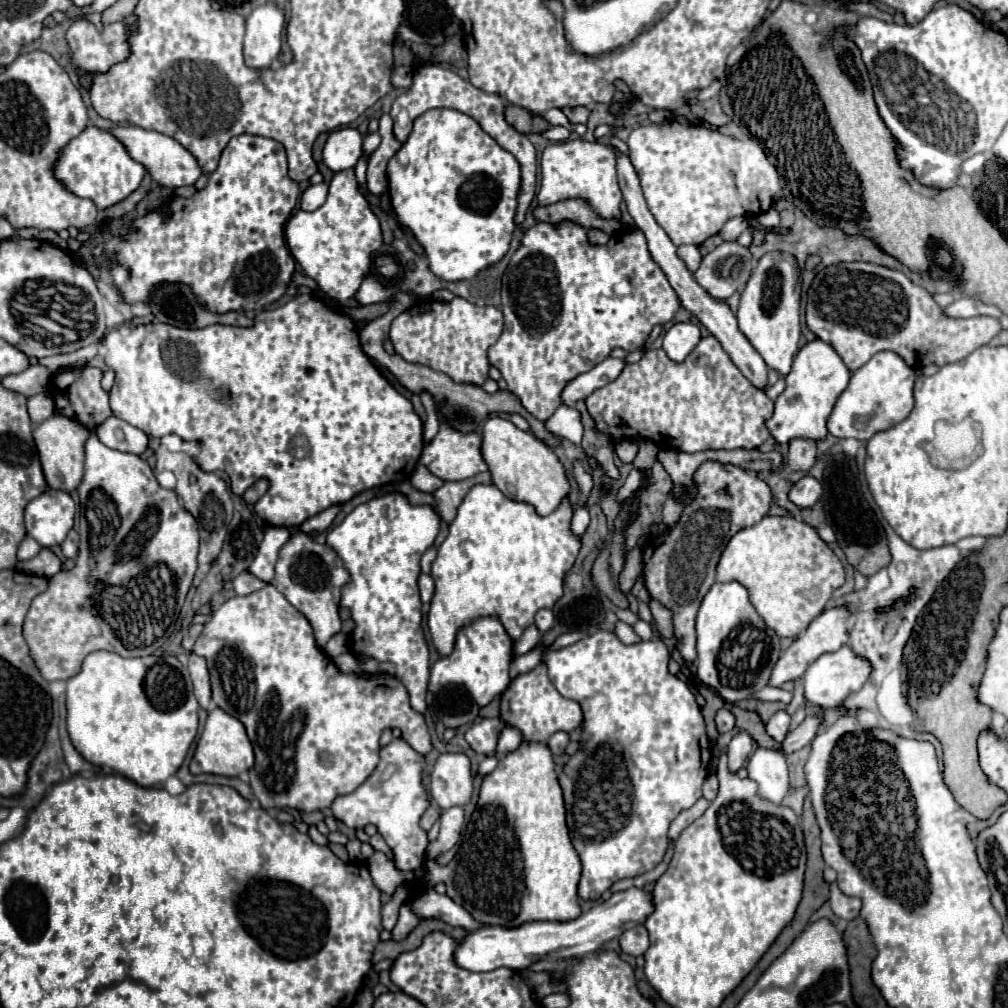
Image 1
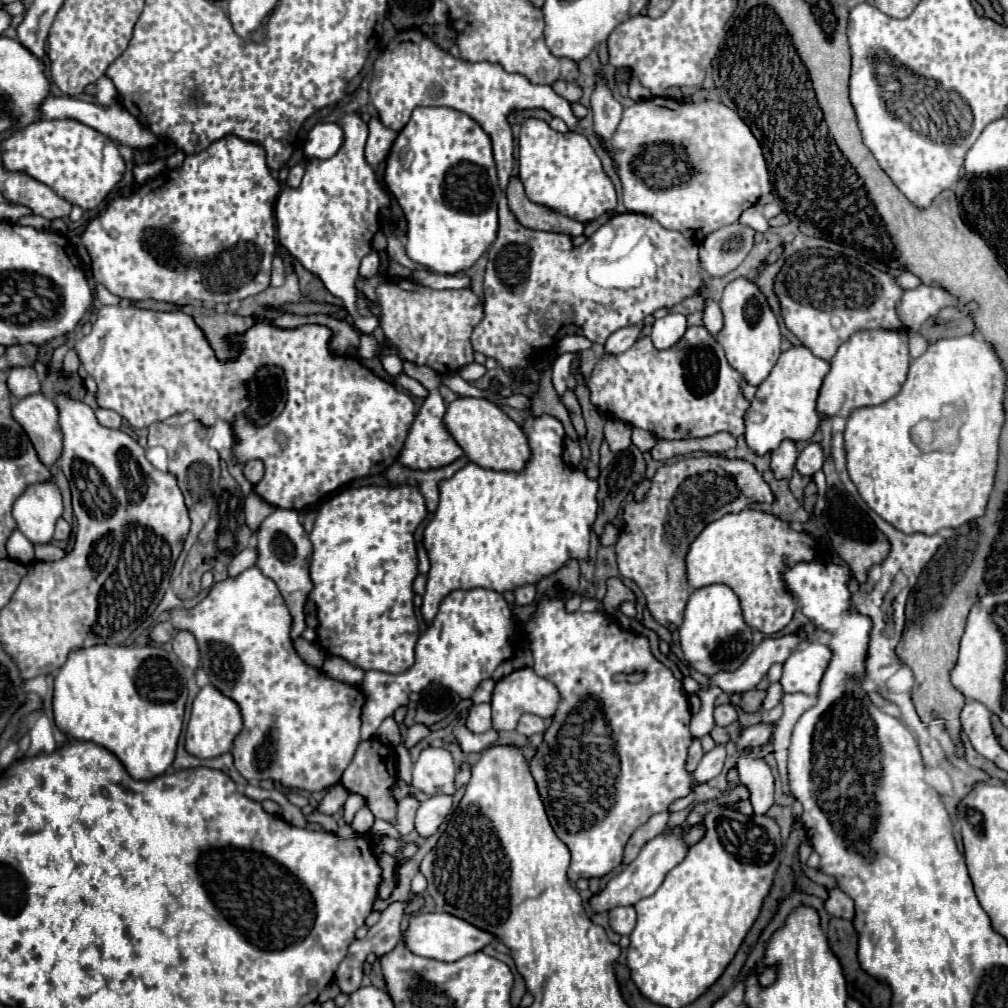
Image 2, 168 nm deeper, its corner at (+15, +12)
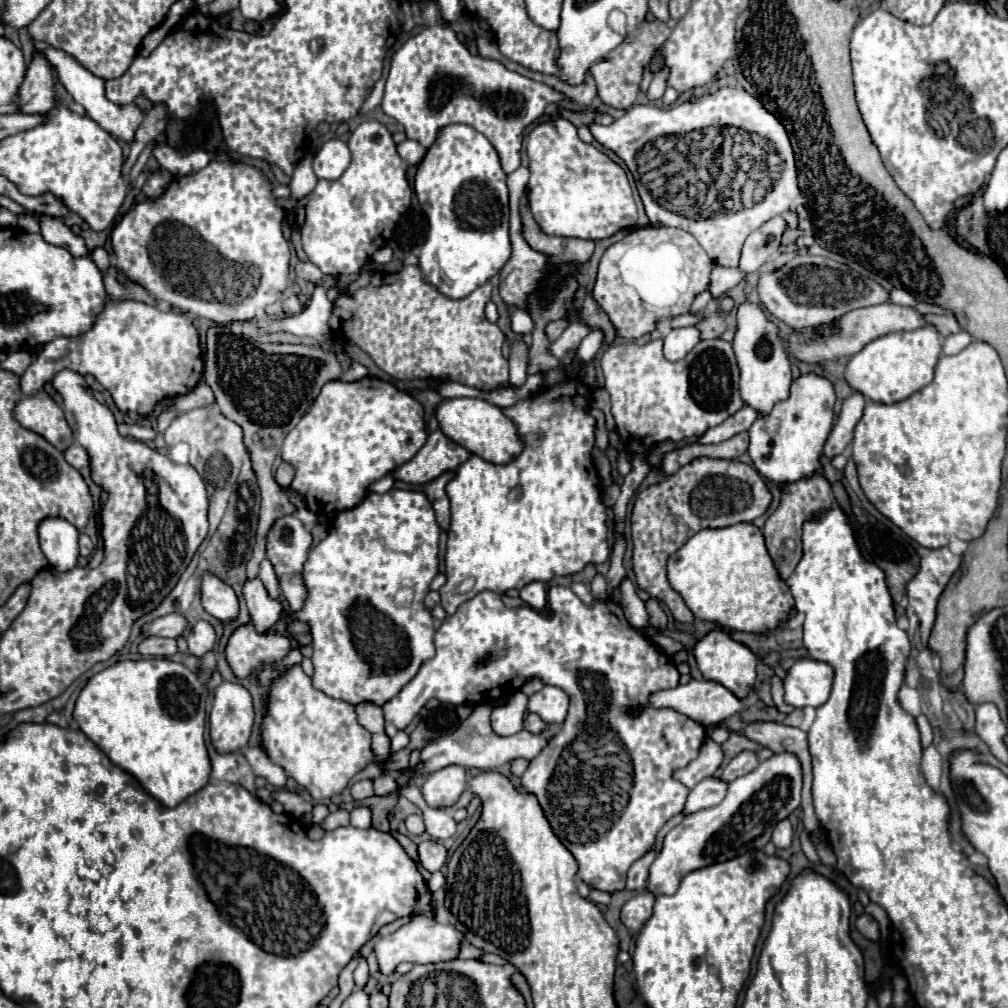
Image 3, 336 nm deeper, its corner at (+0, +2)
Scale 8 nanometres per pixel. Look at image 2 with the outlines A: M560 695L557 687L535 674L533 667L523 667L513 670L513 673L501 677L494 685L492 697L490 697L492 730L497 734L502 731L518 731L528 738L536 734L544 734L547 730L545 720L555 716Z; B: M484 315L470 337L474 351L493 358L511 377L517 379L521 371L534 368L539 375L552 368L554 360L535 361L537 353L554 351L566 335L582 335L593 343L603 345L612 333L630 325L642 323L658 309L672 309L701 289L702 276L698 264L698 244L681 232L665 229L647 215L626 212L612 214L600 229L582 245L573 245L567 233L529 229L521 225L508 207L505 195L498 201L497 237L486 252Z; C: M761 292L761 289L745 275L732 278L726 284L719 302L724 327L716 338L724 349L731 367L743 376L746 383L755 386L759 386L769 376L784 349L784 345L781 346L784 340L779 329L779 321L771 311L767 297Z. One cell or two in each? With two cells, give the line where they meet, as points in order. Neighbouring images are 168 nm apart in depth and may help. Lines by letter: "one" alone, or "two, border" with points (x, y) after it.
A: two, border (544, 720), (537, 714), (525, 713), (518, 720), (516, 730)
B: one
C: one

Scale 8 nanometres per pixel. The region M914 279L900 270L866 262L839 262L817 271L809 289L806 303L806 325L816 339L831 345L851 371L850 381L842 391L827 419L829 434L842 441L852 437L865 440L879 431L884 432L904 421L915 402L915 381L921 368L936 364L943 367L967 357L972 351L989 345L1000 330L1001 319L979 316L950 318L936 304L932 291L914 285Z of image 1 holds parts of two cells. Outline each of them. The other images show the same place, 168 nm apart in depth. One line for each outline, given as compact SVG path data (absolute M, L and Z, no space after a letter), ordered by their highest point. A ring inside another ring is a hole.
M839 262L817 271L809 289L806 303L806 325L816 339L831 345L842 361L853 372L860 369L870 358L880 351L893 351L906 361L909 367L920 372L925 365L936 364L943 367L967 357L972 351L989 345L1000 330L1001 319L979 316L972 318L950 318L944 315L936 304L932 291L914 285L914 279L900 270L887 269L882 265L866 262Z
M893 351L875 353L860 369L851 372L848 386L836 400L827 419L828 433L840 442L850 437L868 442L879 431L884 432L904 421L913 409L918 373Z

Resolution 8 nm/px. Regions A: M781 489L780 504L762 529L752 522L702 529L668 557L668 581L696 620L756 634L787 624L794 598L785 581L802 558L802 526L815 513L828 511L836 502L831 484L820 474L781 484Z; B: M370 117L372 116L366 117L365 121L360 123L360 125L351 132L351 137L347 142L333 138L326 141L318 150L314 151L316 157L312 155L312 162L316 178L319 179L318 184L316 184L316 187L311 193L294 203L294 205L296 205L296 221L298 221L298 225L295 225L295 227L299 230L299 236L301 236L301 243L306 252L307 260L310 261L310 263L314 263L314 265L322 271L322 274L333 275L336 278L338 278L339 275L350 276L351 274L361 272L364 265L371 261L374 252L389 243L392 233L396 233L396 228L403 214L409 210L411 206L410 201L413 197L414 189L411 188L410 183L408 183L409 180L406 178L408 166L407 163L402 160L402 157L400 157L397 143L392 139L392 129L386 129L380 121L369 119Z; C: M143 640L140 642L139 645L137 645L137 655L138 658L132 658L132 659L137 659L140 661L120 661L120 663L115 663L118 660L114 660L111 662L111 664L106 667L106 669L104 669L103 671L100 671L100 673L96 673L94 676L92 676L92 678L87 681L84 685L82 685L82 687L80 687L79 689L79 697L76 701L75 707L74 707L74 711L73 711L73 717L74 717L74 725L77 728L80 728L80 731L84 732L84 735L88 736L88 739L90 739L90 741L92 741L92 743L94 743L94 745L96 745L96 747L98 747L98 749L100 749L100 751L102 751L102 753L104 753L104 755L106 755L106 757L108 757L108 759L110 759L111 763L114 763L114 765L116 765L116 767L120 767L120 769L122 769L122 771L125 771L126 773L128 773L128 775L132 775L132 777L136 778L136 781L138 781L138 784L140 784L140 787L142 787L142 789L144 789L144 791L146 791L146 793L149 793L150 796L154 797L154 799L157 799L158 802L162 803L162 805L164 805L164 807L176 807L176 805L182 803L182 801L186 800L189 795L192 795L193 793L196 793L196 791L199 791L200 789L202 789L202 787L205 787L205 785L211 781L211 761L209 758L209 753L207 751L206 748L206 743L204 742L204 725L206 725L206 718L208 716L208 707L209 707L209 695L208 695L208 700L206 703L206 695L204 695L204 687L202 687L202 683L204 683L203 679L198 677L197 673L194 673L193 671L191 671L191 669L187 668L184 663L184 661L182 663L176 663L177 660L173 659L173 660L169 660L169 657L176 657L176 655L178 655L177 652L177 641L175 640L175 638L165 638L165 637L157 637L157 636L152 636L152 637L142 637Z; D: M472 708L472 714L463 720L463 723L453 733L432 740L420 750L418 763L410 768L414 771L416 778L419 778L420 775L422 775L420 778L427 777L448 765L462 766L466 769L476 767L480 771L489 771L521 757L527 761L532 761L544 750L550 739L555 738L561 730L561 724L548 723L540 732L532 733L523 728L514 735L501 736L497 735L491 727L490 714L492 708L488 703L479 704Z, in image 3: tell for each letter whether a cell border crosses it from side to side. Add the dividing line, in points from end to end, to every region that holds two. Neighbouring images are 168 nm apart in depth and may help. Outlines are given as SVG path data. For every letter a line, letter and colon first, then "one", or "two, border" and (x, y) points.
A: two, border (761, 529), (765, 549), (773, 562), (777, 574), (784, 581)
B: two, border (347, 142), (350, 161), (343, 173), (335, 180), (319, 180)
C: two, border (138, 657), (153, 657), (167, 658)
D: one

